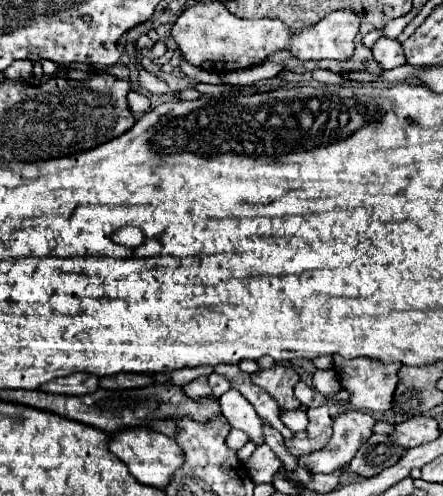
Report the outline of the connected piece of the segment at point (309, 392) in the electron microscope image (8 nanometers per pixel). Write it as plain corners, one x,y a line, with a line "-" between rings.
299,382
299,384
295,386
295,396
301,400
303,406
311,406
311,402
313,402
313,394
313,388
309,388
305,382

